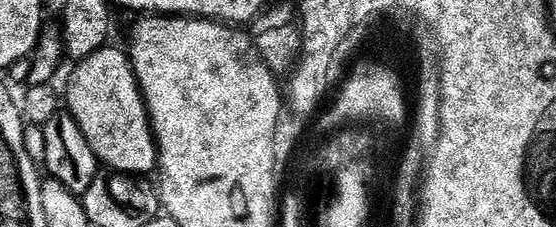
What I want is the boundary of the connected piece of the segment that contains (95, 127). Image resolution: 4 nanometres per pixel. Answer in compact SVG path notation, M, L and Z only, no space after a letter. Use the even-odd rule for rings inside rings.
M104 47L78 62L67 85L65 105L79 124L89 147L108 170L118 174L151 173L157 169L159 151L147 116L143 90L135 77L131 58L119 49Z

